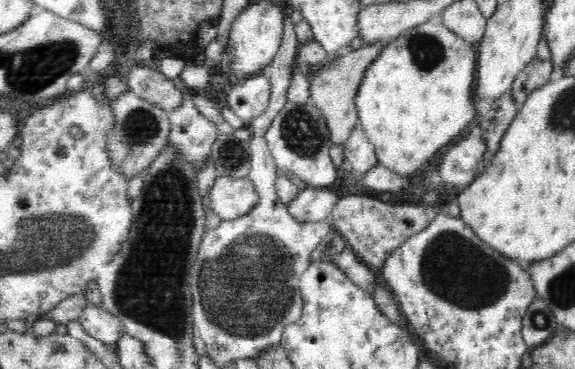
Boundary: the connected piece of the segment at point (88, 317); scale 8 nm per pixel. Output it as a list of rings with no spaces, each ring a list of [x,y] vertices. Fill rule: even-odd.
[[[88,303],[86,309],[81,313],[78,323],[90,337],[111,348],[116,348],[121,337],[124,337],[121,321],[108,313],[101,304]]]

